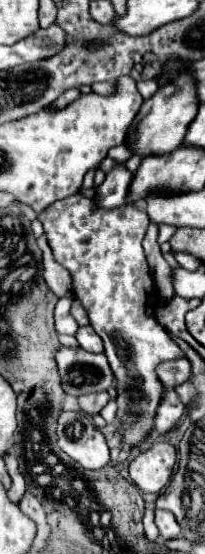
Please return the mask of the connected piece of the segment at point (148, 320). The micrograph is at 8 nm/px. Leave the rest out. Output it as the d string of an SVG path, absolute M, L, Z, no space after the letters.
M71 195L65 199L59 199L57 203L51 203L45 207L45 211L39 213L39 219L43 223L45 235L49 239L49 245L53 249L53 255L57 263L67 267L73 279L73 293L85 307L89 321L97 335L105 343L105 355L109 359L109 365L115 373L115 387L117 387L117 415L115 415L115 427L121 441L125 441L129 447L141 447L155 431L155 413L161 405L161 399L165 395L165 385L157 377L157 367L163 361L185 357L181 347L171 339L171 335L165 331L165 327L157 321L157 305L159 293L155 289L155 281L143 251L143 239L147 233L147 227L151 223L145 209L127 203L117 209L105 211L103 207L97 207L93 199Z

